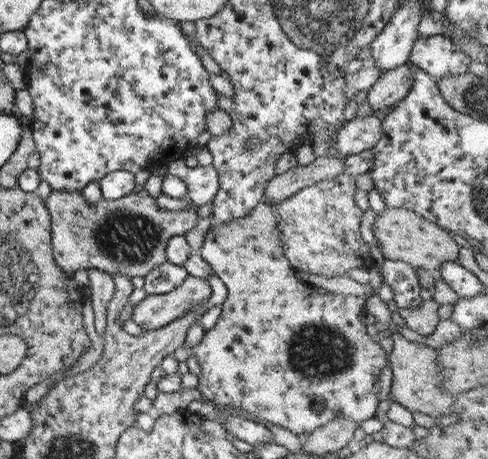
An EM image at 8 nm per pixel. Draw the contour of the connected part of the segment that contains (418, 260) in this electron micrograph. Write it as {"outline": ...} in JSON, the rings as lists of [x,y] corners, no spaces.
{"outline":[[[384,207],[371,224],[382,256],[389,260],[399,260],[423,270],[438,270],[443,262],[456,262],[459,240],[452,234],[433,224],[411,210]]]}

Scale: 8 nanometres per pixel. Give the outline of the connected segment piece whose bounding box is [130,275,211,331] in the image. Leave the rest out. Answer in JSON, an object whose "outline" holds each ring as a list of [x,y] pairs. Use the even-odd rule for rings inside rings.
{"outline":[[[187,275],[181,284],[165,294],[149,294],[137,302],[131,310],[130,319],[141,330],[155,330],[181,318],[193,306],[210,298],[207,279]]]}

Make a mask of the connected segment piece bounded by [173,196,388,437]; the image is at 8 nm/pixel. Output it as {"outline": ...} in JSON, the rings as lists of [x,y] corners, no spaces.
{"outline":[[[262,196],[257,206],[253,207],[253,210],[243,215],[243,217],[231,219],[227,223],[213,225],[213,227],[209,227],[206,230],[199,248],[199,254],[204,261],[207,261],[211,269],[213,269],[213,274],[219,277],[226,296],[221,303],[221,311],[214,326],[204,331],[203,337],[199,339],[199,343],[191,345],[189,349],[181,346],[173,350],[174,359],[179,363],[185,362],[187,358],[192,356],[200,368],[197,389],[207,400],[221,406],[239,409],[243,412],[253,412],[261,420],[266,420],[274,426],[288,430],[293,435],[303,437],[311,433],[315,428],[337,418],[353,421],[359,426],[363,420],[375,416],[375,410],[377,404],[379,404],[380,397],[379,376],[381,369],[388,363],[383,348],[365,332],[365,324],[361,322],[361,313],[364,310],[365,299],[369,295],[367,293],[361,296],[334,295],[329,292],[321,293],[300,282],[295,274],[295,270],[283,256],[281,239],[279,239],[279,232],[277,232],[277,227],[275,227],[276,215],[274,212],[275,206],[271,205],[269,199],[265,199],[265,196]]]}

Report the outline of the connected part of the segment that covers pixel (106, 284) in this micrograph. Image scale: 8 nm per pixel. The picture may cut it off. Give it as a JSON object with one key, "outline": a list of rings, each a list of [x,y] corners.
{"outline":[[[85,269],[89,278],[91,308],[94,316],[95,332],[103,337],[105,330],[105,306],[114,293],[114,283],[109,273],[97,269]]]}

